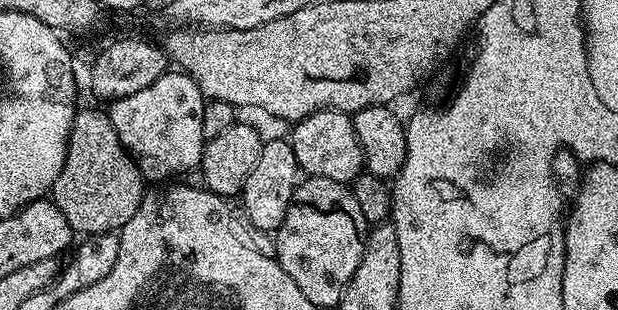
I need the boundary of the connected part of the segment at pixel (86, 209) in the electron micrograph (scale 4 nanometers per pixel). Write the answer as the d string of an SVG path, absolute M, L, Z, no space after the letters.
M79 110L72 121L64 169L60 169L60 177L56 177L52 188L52 201L58 206L60 213L64 213L70 228L82 237L121 232L122 226L132 221L132 213L140 209L143 194L143 177L134 164L134 158L127 153L126 146L120 141L109 114L105 110Z

